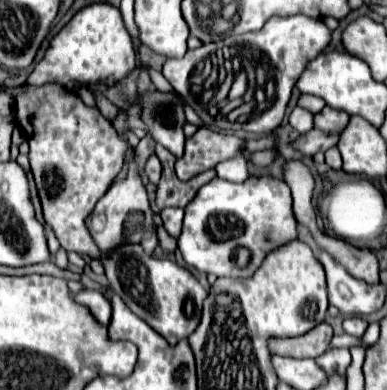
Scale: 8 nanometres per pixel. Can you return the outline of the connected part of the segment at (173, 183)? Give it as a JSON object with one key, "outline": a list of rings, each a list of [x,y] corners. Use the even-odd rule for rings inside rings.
{"outline":[[[156,148],[156,156],[160,158],[162,162],[162,178],[160,178],[160,184],[158,184],[158,190],[156,190],[156,204],[158,208],[166,208],[166,206],[178,206],[178,208],[186,208],[186,204],[196,196],[196,192],[206,184],[210,182],[216,172],[214,170],[206,170],[202,174],[198,174],[196,178],[188,180],[188,182],[182,182],[176,178],[174,174],[174,164],[176,164],[176,156],[170,154],[168,150],[164,148]]]}

